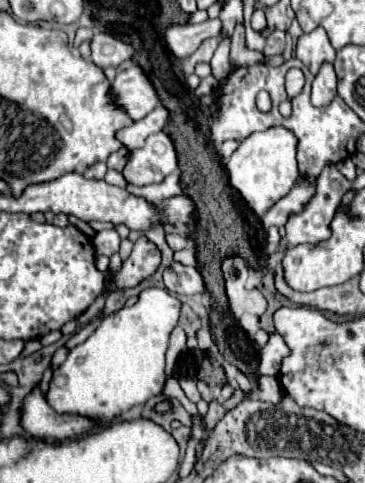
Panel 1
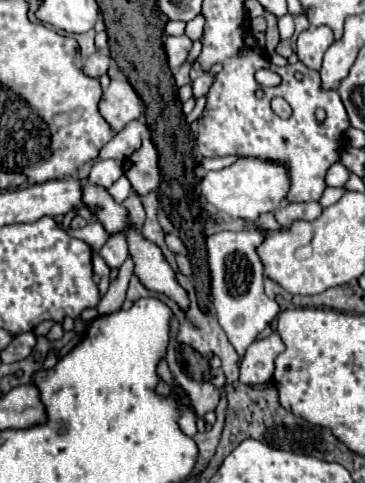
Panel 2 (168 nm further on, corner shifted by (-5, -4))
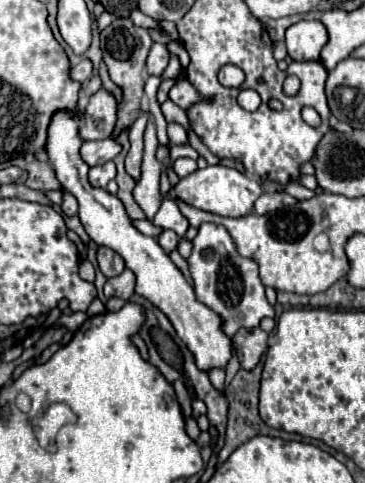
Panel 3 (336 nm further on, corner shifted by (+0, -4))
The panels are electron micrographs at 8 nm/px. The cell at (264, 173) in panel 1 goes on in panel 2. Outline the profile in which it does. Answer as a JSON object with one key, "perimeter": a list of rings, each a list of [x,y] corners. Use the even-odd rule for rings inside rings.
{"perimeter":[[[244,156],[228,168],[222,168],[218,172],[206,172],[206,176],[198,182],[198,190],[206,198],[206,202],[218,212],[230,218],[254,220],[258,218],[258,214],[276,212],[276,208],[286,200],[286,194],[290,190],[290,170],[286,162]]]}

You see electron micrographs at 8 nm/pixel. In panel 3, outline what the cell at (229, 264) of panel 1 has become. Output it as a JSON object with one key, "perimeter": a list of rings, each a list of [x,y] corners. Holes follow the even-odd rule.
{"perimeter":[[[201,224],[195,240],[191,256],[187,258],[195,298],[213,308],[223,318],[223,330],[233,336],[239,328],[255,328],[261,318],[275,316],[273,306],[265,298],[265,286],[259,278],[259,266],[253,260],[247,260],[235,252],[235,244],[231,244],[231,236],[223,226],[217,224]]]}

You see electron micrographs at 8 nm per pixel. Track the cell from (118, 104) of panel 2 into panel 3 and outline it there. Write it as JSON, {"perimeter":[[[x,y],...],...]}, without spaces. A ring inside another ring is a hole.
{"perimeter":[[[105,88],[97,90],[89,106],[85,108],[79,124],[79,136],[83,140],[103,140],[109,138],[117,120],[117,100]]]}

